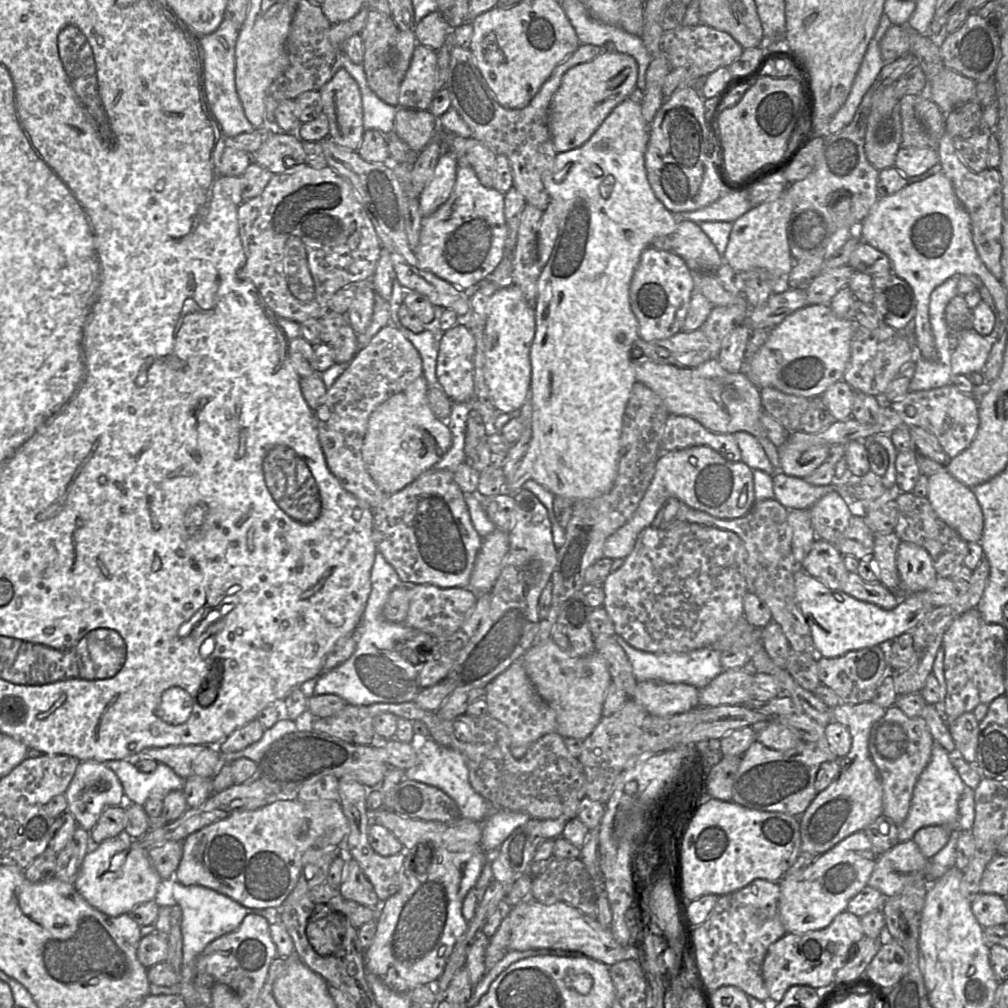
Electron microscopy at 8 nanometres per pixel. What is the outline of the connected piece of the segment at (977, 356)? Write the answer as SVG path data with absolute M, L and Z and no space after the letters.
M982 284L979 291L982 301L987 303L994 313L995 326L993 331L986 336L980 335L972 328L963 333L950 333L959 336L958 346L951 354L951 371L953 376L982 372L992 346L1000 337L1002 321L993 297L984 284Z

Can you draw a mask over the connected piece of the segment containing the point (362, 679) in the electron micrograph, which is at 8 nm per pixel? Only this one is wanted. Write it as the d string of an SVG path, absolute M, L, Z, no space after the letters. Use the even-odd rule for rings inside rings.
M379 551L375 554L370 580L371 592L361 621L355 630L355 650L346 661L318 676L313 694L336 694L343 698L347 705L399 704L414 701L422 690L418 683L416 666L427 661L434 651L434 645L423 640L407 642L407 639L419 635L419 632L428 636L430 634L409 627L404 622L389 622L384 618L383 608L390 593L401 584L401 581L396 570ZM405 649L415 650L415 656L419 658L418 664L413 664L401 655L401 651Z

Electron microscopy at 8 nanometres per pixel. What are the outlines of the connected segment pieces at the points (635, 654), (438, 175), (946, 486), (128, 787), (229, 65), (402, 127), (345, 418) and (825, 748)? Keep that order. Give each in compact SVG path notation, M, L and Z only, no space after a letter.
M615 635L613 638L625 651L632 665L633 674L638 682L685 683L695 686L700 690L706 687L724 670L720 661L722 652L712 647L700 648L686 653L651 653L632 647L618 635Z
M445 150L419 196L419 211L422 217L431 215L450 197L456 181L457 168L456 158L450 151Z
M948 471L928 477L926 497L933 510L967 543L980 542L983 514L971 488L955 479Z
M109 760L103 764L119 778L125 794L125 804L143 806L153 797L164 797L172 791L183 790L186 782L186 779L163 763L158 763L150 773L139 771L132 760Z
M227 16L223 19L220 26L211 34L198 37L200 48L202 51L202 67L203 67L203 92L205 100L208 104L210 113L220 126L225 138L233 138L242 133L250 133L255 127L246 118L243 106L235 87L235 46L239 29L236 24Z
M398 107L394 132L413 151L419 153L437 136L439 119L428 110Z
M388 324L382 327L370 342L354 355L347 368L327 389L322 404L314 411L318 440L329 470L346 491L366 502L371 508L380 505L391 494L383 492L364 465L362 446L369 416L377 406L392 395L406 389L420 375L422 375L422 361L418 351L395 326Z
M826 737L817 742L802 742L799 746L786 751L773 750L754 741L742 755L734 774L731 801L749 809L801 816L818 794L815 789L815 779L820 765L824 762L837 761L838 758Z

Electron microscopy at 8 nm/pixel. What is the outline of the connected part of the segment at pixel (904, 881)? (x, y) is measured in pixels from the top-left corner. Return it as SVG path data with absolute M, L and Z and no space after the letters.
M913 839L898 842L887 852L879 855L867 885L877 889L886 898L897 895L908 883L925 875L929 860L923 856Z

